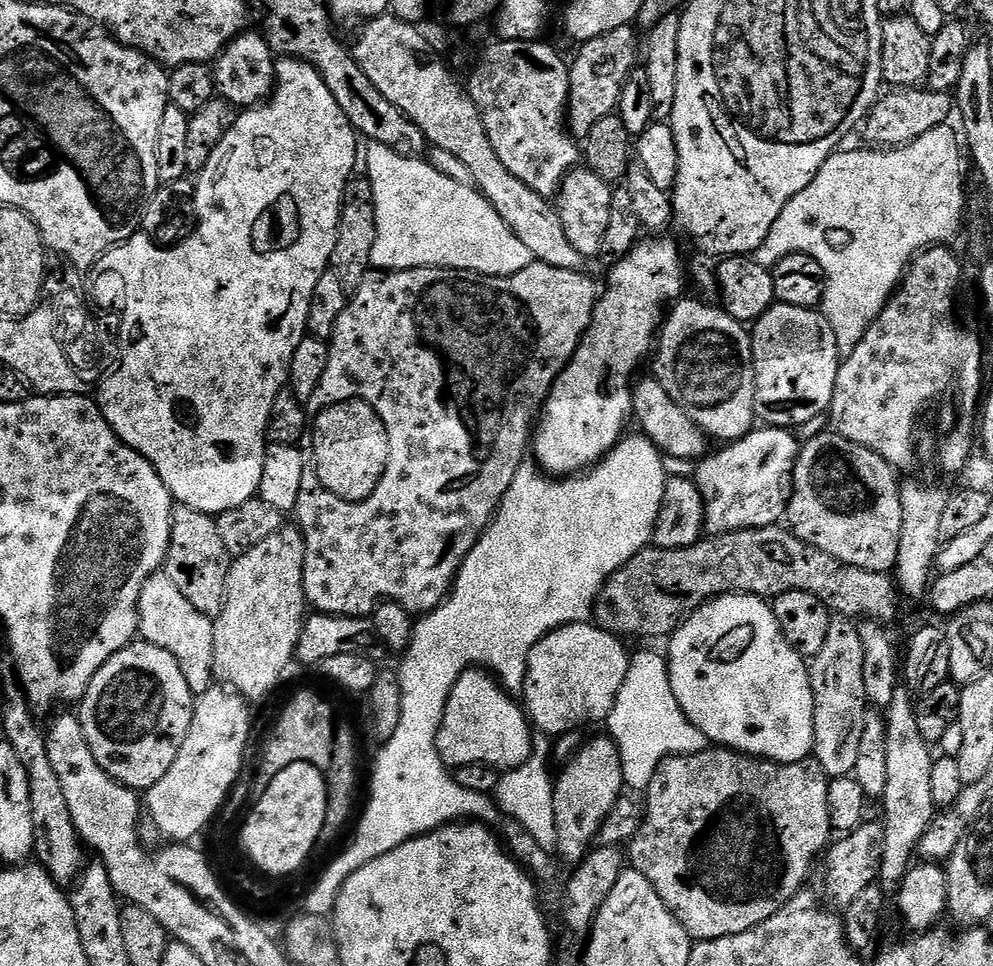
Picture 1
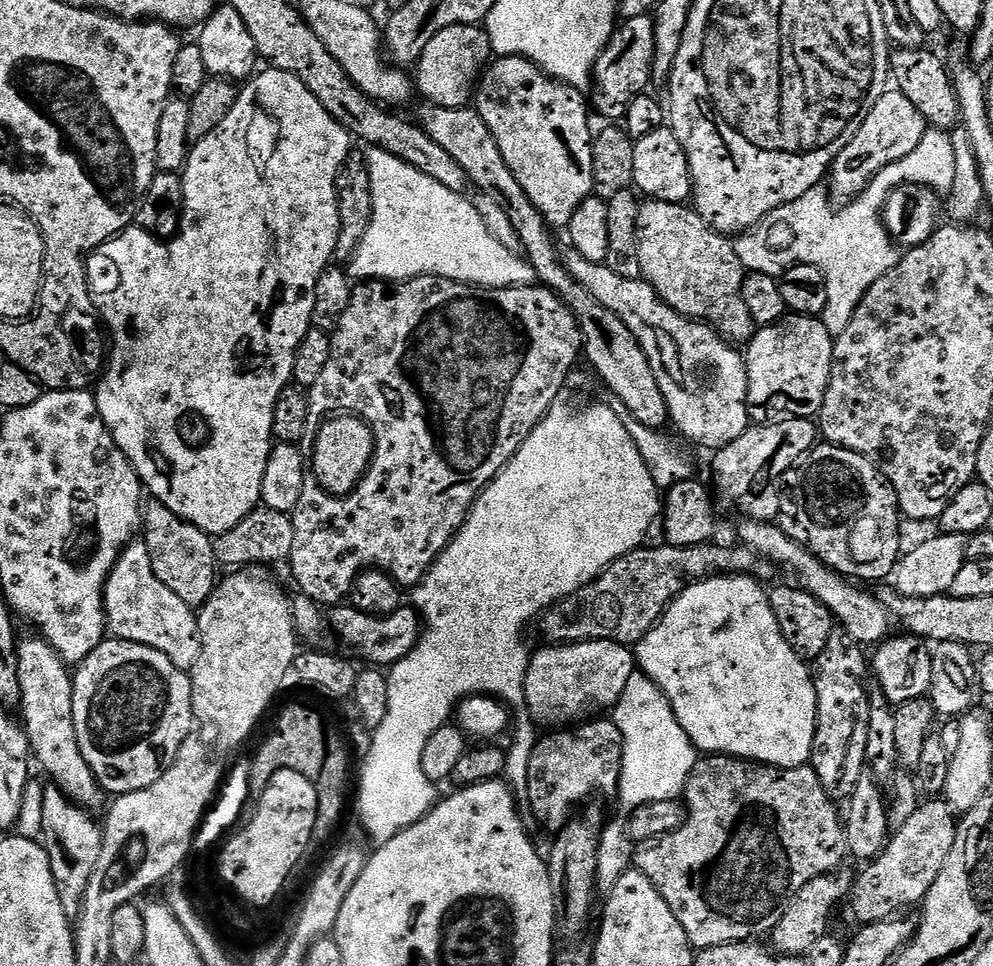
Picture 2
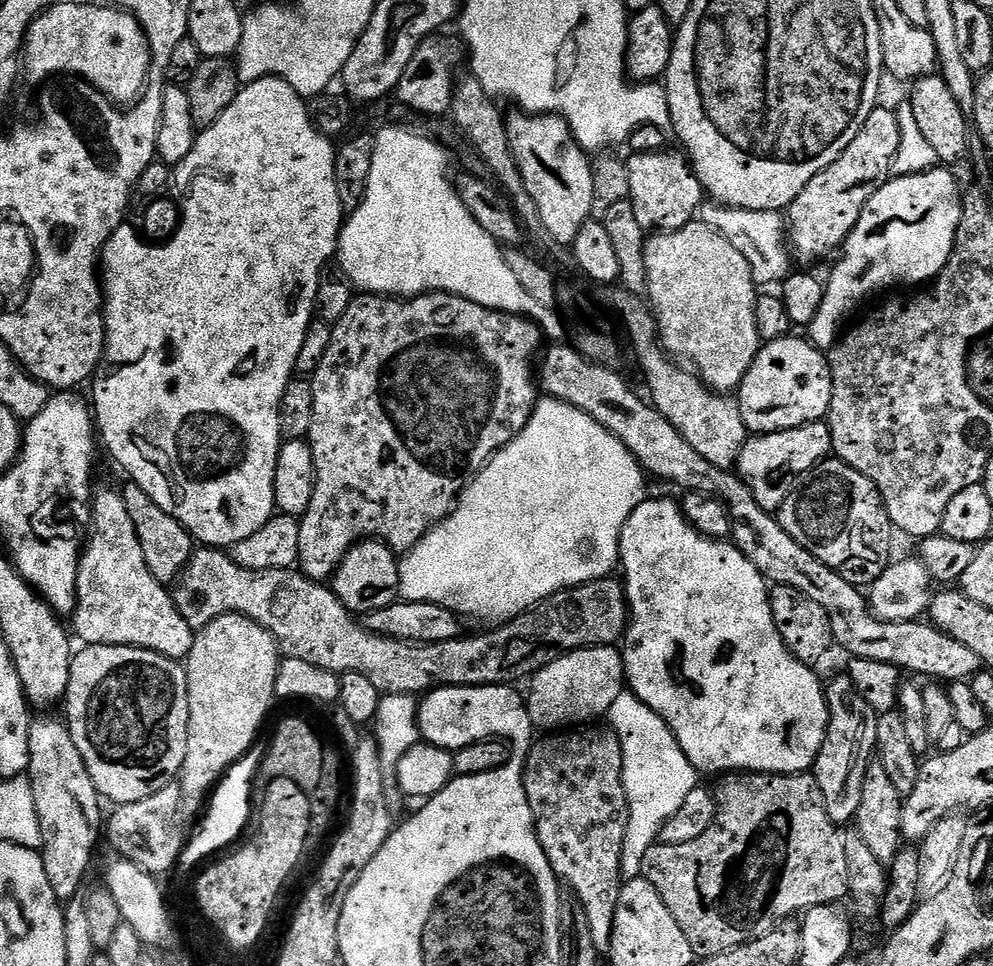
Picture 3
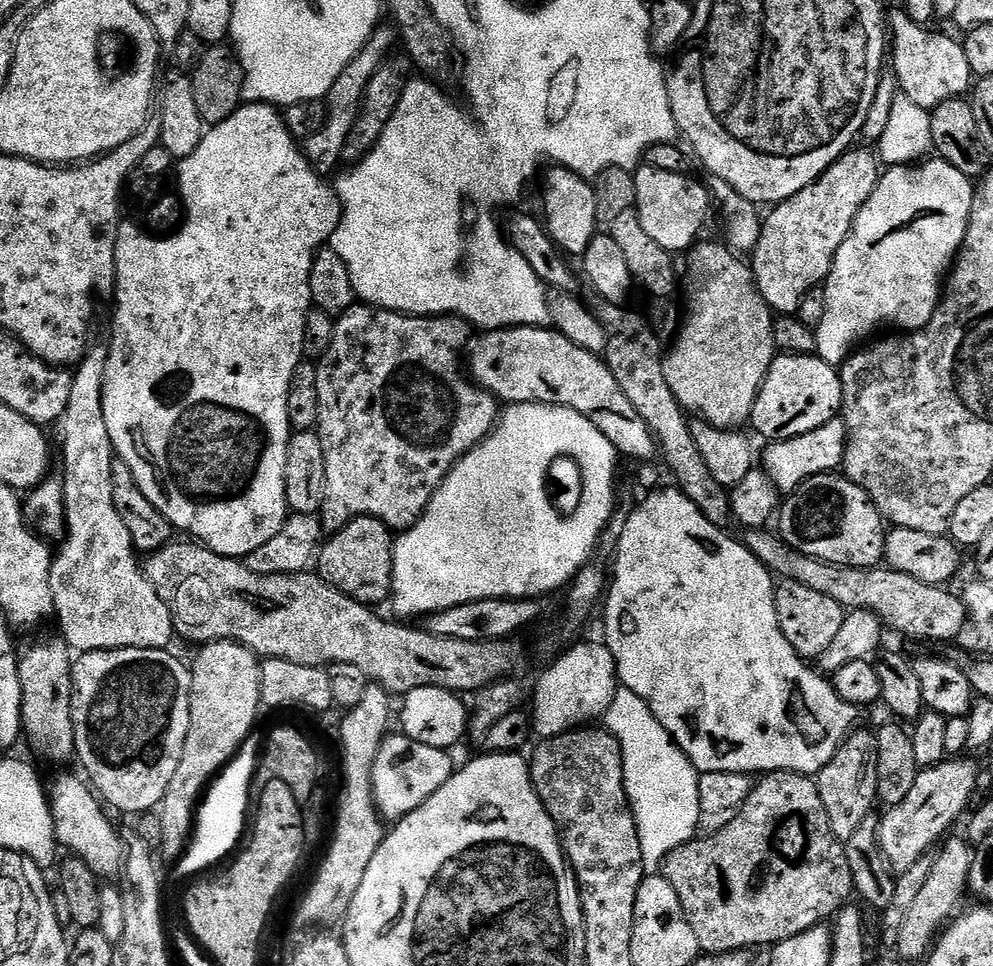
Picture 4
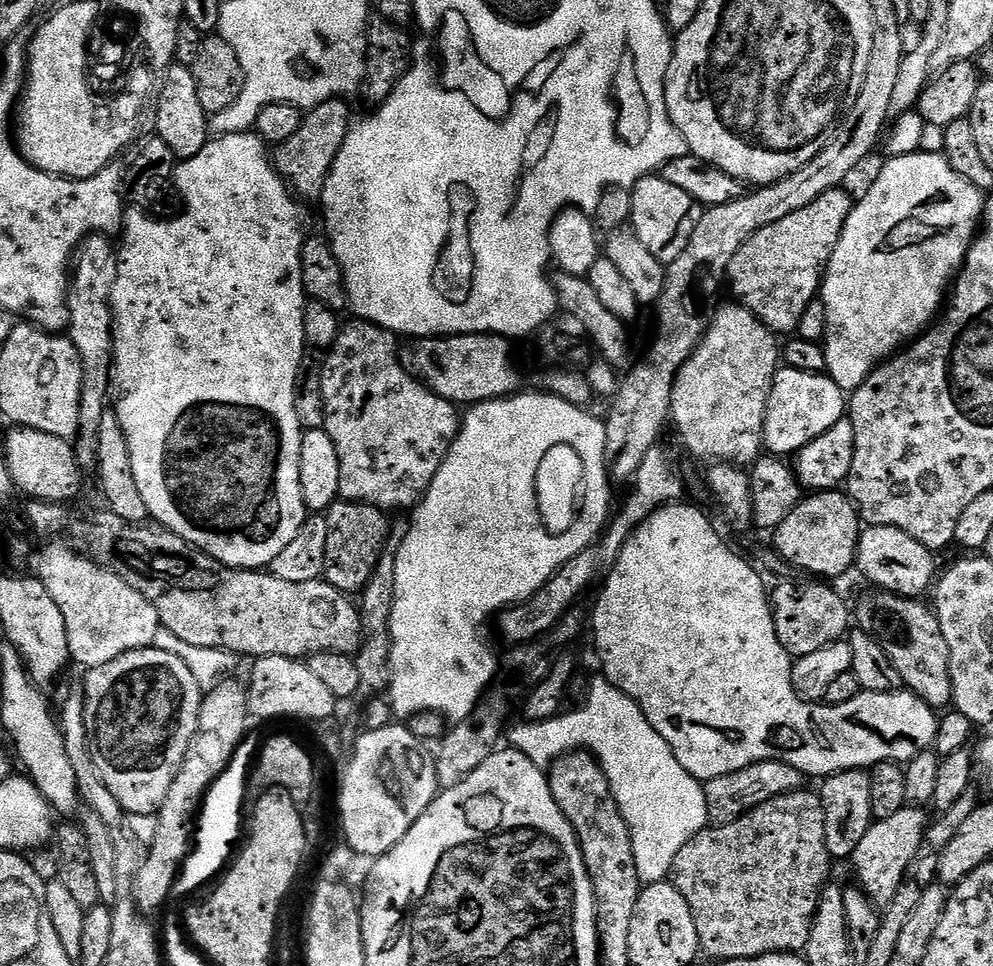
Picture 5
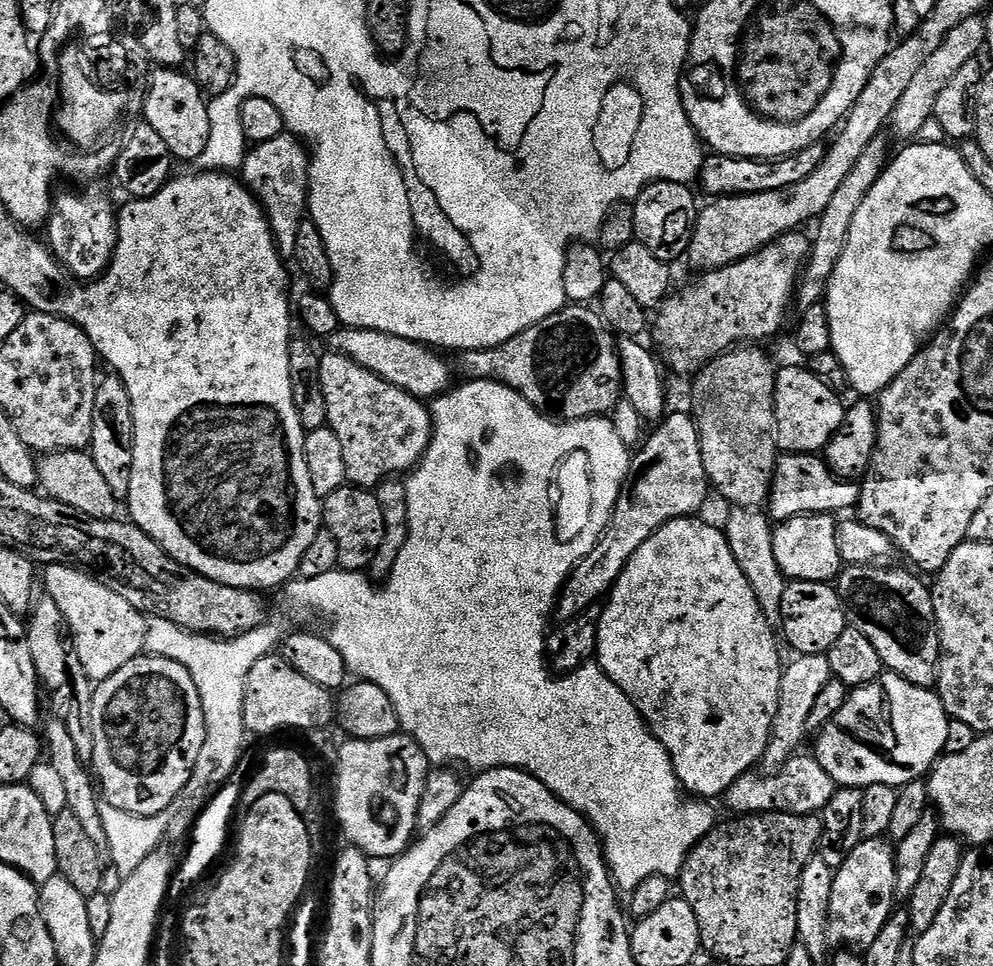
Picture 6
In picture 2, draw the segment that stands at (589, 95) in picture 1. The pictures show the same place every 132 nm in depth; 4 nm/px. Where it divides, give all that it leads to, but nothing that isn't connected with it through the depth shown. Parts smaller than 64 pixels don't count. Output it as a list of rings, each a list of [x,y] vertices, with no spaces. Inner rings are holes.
[[[651,16],[642,18],[630,18],[623,21],[613,32],[610,42],[602,50],[602,54],[596,59],[596,69],[592,72],[590,81],[590,104],[600,116],[605,116],[605,121],[620,122],[628,112],[630,102],[634,98],[645,95],[649,91],[652,78],[652,63],[654,62],[654,22]]]

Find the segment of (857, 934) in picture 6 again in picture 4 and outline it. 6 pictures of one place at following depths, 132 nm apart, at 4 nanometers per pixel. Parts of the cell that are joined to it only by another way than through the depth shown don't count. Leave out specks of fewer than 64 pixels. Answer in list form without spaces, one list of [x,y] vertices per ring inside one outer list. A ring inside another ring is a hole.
[[[946,758],[941,764],[921,770],[914,778],[914,786],[902,802],[891,805],[878,820],[876,833],[880,839],[882,854],[888,859],[893,873],[910,870],[918,858],[933,851],[932,844],[939,845],[945,839],[948,827],[969,811],[968,803],[976,792],[976,764],[965,758]]]

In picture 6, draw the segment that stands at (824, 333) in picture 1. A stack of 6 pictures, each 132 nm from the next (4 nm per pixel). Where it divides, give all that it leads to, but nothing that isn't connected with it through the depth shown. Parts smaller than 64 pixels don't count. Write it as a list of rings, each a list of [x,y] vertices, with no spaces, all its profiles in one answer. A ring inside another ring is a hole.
[[[807,367],[783,368],[776,374],[774,410],[776,411],[776,447],[781,453],[823,453],[834,434],[844,425],[846,404],[830,386],[822,386]]]

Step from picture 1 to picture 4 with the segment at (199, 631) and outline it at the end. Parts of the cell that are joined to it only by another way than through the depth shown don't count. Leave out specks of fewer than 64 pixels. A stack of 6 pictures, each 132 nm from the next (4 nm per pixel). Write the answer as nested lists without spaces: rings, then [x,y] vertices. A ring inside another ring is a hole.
[[[96,346],[89,347],[84,354],[84,359],[75,365],[72,372],[72,385],[70,386],[70,402],[66,406],[66,414],[58,422],[58,428],[64,431],[64,476],[62,475],[62,483],[64,485],[64,518],[66,521],[66,535],[63,537],[62,543],[59,545],[58,551],[55,553],[52,562],[52,573],[50,574],[50,590],[54,590],[54,606],[56,607],[55,619],[60,620],[59,635],[64,637],[64,641],[68,647],[81,652],[101,652],[107,648],[162,648],[167,649],[168,643],[172,640],[172,628],[174,629],[174,621],[170,610],[166,606],[166,602],[162,602],[162,598],[158,598],[158,594],[154,590],[154,586],[144,575],[141,561],[138,559],[138,553],[132,546],[130,538],[130,530],[126,530],[126,522],[122,522],[118,510],[114,510],[114,461],[117,455],[110,442],[110,430],[106,430],[106,414],[102,414],[102,394],[104,393],[104,379],[106,378],[106,362],[108,361],[107,347]]]

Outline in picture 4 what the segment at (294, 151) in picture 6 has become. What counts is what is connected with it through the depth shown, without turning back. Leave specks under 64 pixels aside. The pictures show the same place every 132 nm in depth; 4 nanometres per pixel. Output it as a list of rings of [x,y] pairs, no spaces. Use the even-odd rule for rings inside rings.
[[[378,27],[369,37],[363,51],[348,63],[346,70],[342,70],[342,74],[338,74],[338,82],[334,82],[334,86],[326,97],[327,116],[324,127],[303,141],[304,155],[307,156],[313,168],[321,174],[329,174],[328,172],[335,170],[336,164],[341,163],[342,146],[346,146],[346,134],[350,134],[356,116],[360,112],[360,101],[364,99],[366,86],[370,82],[370,78],[374,78],[374,74],[380,69],[389,53],[393,51],[394,32],[391,27],[388,28]]]

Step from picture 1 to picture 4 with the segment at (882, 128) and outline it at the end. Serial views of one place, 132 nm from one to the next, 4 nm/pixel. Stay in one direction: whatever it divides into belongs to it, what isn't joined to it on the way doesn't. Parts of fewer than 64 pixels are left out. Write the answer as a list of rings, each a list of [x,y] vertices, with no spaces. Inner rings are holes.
[[[853,147],[839,156],[815,184],[798,190],[763,217],[760,237],[750,253],[750,267],[756,290],[773,313],[799,313],[802,298],[827,280],[837,250],[850,234],[856,215],[874,194],[881,175],[877,157]]]

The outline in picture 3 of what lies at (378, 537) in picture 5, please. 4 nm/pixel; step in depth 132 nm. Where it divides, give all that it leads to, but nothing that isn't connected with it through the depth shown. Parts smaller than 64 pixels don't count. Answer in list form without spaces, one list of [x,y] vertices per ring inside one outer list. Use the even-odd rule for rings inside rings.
[[[375,538],[358,541],[336,567],[330,587],[342,606],[353,614],[367,614],[396,603],[400,599],[400,560],[397,553],[389,544]]]

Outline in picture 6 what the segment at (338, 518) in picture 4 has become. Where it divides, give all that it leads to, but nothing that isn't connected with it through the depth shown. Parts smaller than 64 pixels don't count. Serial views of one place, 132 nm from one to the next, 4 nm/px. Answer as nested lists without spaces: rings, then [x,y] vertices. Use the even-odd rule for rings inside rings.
[[[333,351],[320,357],[320,385],[326,398],[327,427],[332,428],[334,434],[338,434],[338,442],[342,442],[342,459],[346,462],[349,485],[372,490],[383,480],[411,473],[420,463],[432,441],[432,413],[425,401],[406,394],[406,390]]]

